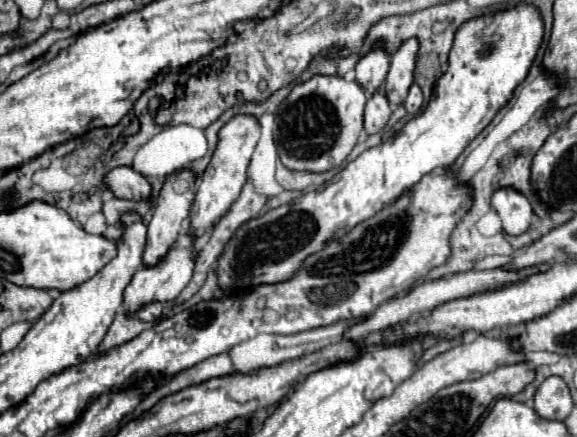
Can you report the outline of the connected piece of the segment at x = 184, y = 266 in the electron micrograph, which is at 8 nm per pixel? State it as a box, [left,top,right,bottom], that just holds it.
[124,233,196,315]

